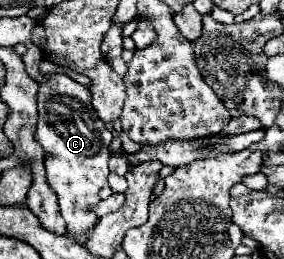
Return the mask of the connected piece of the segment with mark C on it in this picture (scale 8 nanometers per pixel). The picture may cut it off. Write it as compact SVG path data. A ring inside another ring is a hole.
M50 75L48 79L50 81L40 85L38 93L40 121L36 127L36 141L44 147L46 181L58 197L60 213L66 219L66 229L68 233L80 237L98 221L98 215L90 209L100 201L98 191L108 185L108 145L112 141L112 133L94 111L90 89L82 87L68 75Z

